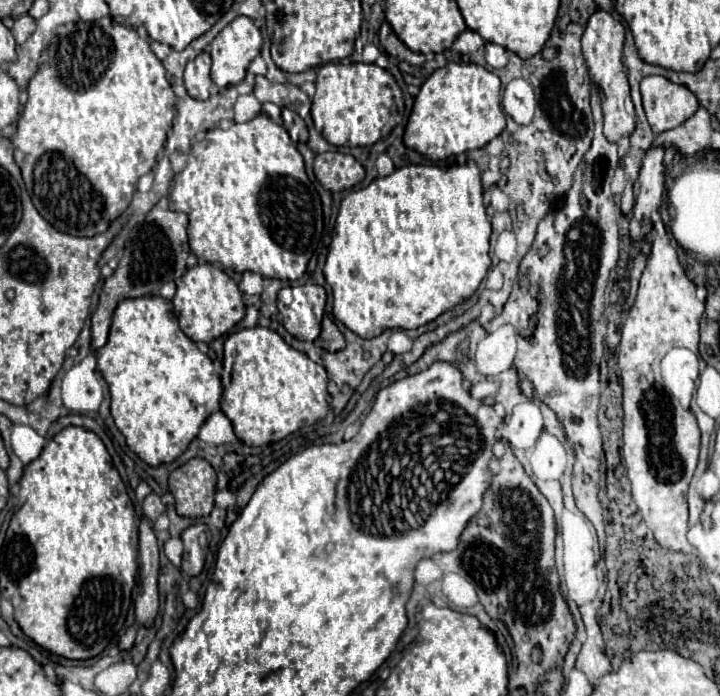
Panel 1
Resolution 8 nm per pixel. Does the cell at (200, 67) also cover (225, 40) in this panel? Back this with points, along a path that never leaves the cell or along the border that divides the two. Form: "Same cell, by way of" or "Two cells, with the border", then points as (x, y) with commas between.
Two cells, with the border (208, 49), (212, 60), (211, 78), (214, 87)

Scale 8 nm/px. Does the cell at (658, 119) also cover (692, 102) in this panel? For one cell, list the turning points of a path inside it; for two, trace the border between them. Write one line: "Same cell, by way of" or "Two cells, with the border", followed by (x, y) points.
Same cell, by way of (660, 106)

